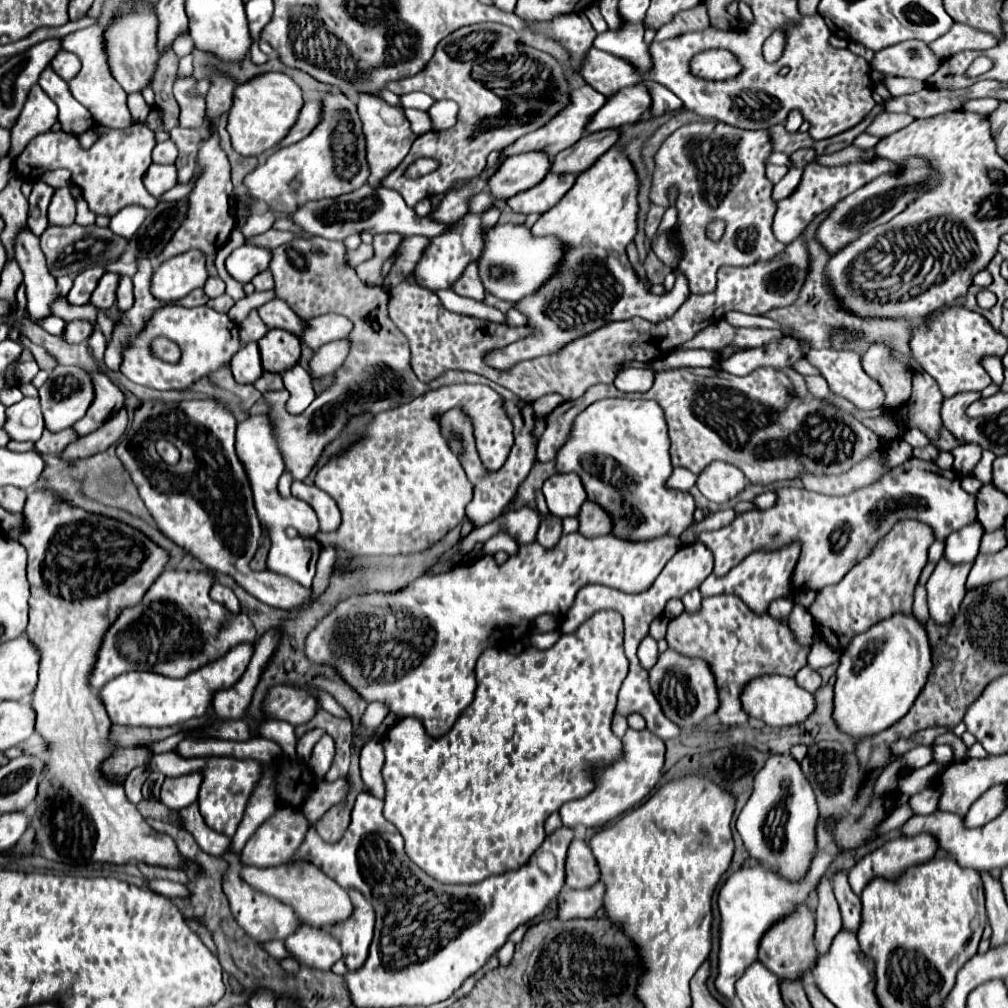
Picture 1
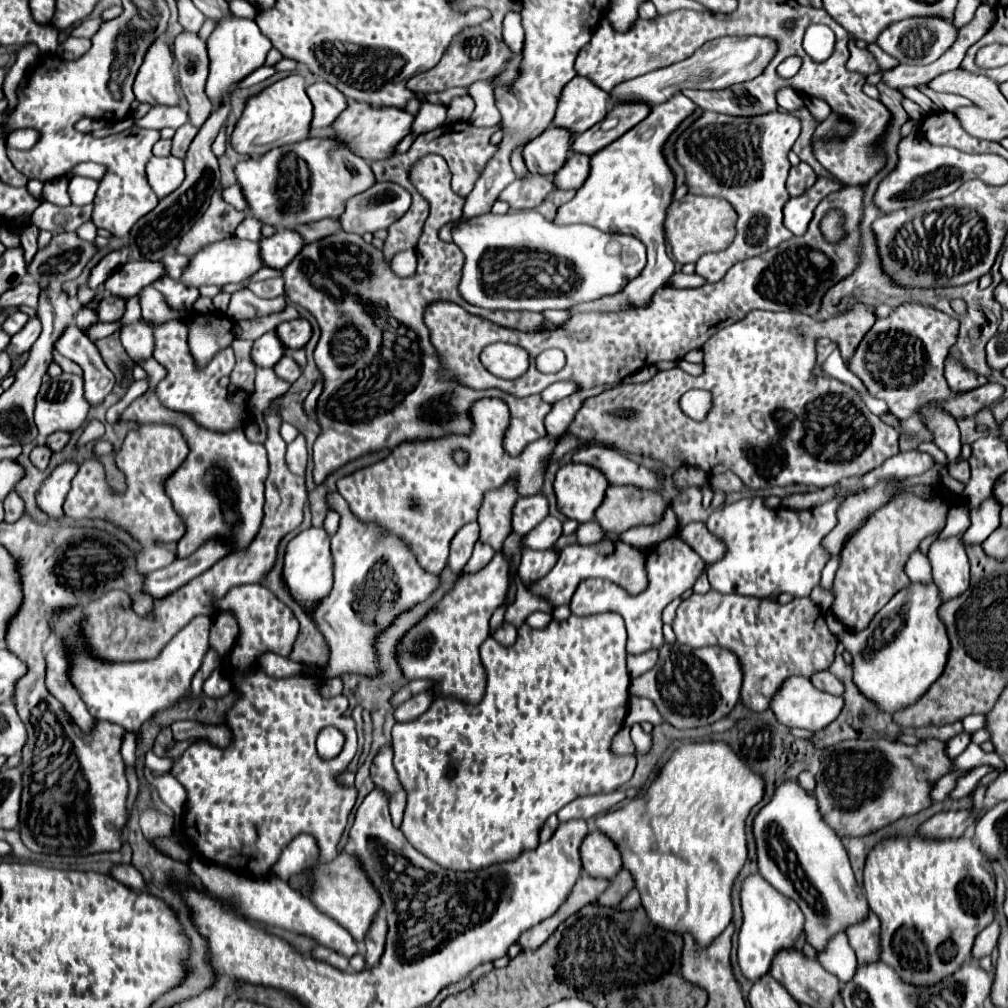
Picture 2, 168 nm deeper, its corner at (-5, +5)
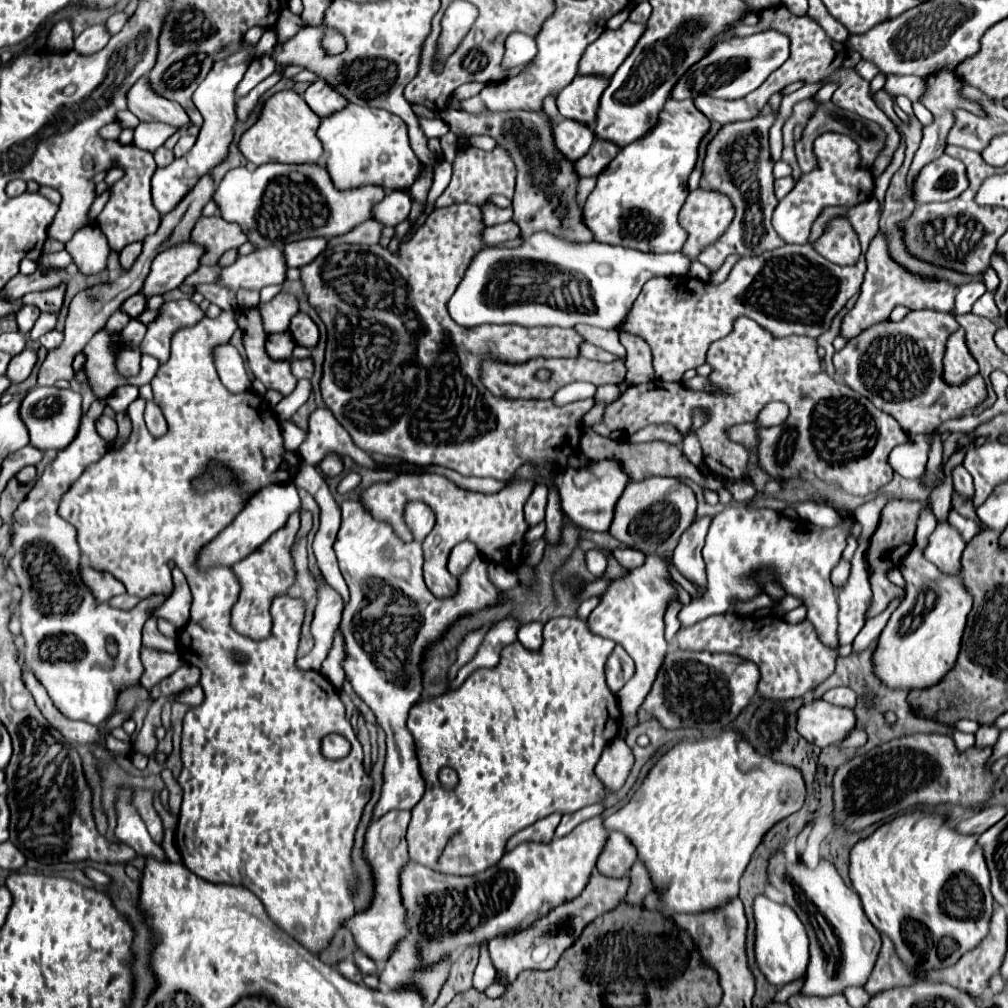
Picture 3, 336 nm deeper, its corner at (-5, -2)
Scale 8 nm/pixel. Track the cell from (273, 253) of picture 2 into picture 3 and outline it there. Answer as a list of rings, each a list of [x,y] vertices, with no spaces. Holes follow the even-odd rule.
[[[322,237],[288,243],[284,247],[288,267],[304,267],[304,265],[312,263],[326,249],[326,243],[328,243],[328,239],[322,239]]]

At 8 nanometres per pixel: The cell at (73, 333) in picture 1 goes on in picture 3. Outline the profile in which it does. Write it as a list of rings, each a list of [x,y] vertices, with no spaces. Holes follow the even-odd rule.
[[[138,293],[138,295],[130,297],[128,301],[124,301],[122,309],[124,309],[130,317],[138,317],[138,315],[142,315],[142,313],[146,311],[146,303],[148,303],[148,297],[146,297],[146,295],[142,297],[142,293]]]

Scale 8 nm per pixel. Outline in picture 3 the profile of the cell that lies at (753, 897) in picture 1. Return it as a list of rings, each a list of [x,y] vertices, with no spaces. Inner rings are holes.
[[[760,895],[754,901],[754,917],[756,917],[756,963],[766,979],[776,985],[788,985],[796,979],[806,977],[810,953],[808,953],[808,935],[798,915],[790,907],[782,907],[768,897]]]

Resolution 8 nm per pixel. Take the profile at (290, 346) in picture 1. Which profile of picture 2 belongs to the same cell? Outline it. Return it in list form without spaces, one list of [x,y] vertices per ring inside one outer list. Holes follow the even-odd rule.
[[[298,318],[298,320],[282,322],[280,326],[276,326],[276,334],[286,350],[300,350],[310,340],[312,328],[306,320]]]

